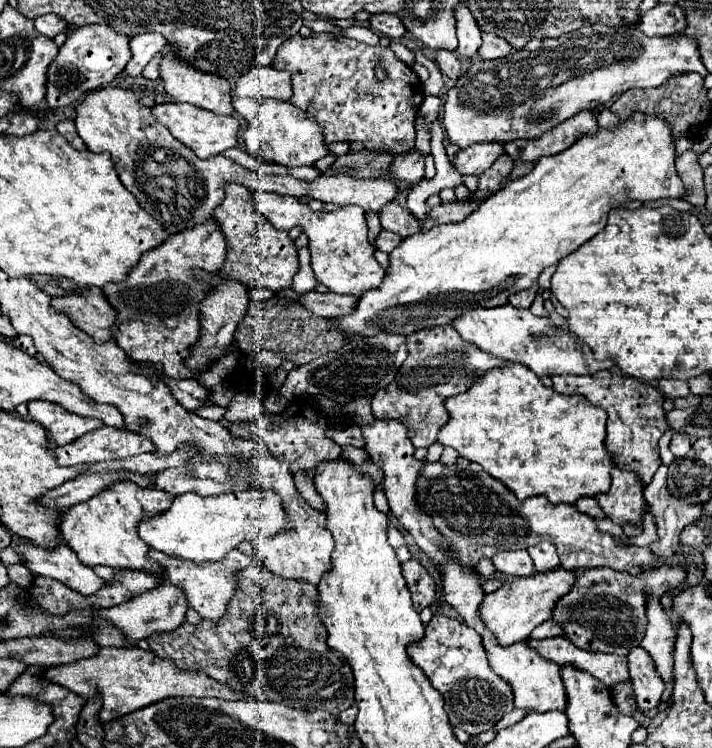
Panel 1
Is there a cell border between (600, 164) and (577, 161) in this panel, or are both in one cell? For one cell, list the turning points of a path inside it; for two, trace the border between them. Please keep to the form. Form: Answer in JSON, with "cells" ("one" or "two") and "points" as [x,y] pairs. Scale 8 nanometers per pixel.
{"cells":"one","points":[[589,169]]}

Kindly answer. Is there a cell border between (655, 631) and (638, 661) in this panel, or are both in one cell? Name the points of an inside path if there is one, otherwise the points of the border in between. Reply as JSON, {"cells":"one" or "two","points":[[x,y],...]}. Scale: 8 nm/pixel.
{"cells":"two","points":[[640,646],[651,658],[656,674],[665,684],[661,697],[662,705]]}

